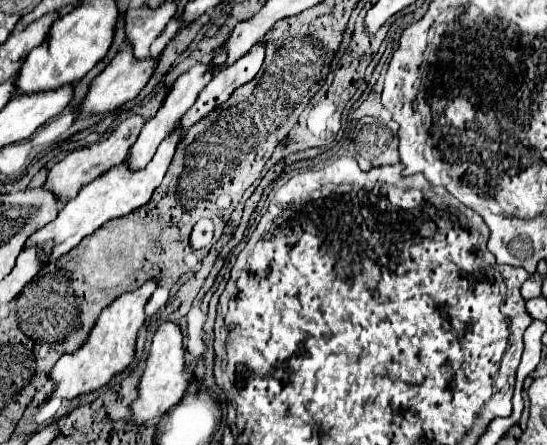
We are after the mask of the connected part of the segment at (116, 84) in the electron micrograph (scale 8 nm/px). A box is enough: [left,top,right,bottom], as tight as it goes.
[77,45,157,117]

